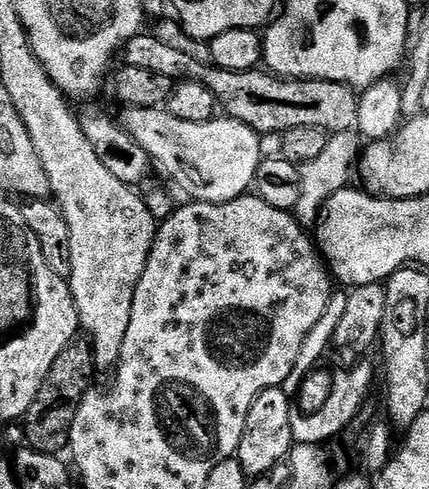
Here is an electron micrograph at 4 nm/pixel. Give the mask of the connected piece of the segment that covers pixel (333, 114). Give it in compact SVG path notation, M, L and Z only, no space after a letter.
M141 33L139 35L135 35L132 38L132 42L127 44L126 50L123 52L124 60L123 62L130 66L136 66L138 69L146 69L149 70L152 74L161 74L163 77L168 77L175 81L183 81L183 80L192 80L194 82L201 83L213 94L213 97L216 99L217 104L223 109L223 114L230 119L237 119L238 121L242 121L248 126L250 129L254 129L257 135L262 136L268 133L283 133L289 131L290 129L299 129L302 125L314 125L314 129L322 129L323 131L329 133L335 133L337 131L350 131L355 128L356 122L358 121L358 101L360 100L359 94L353 88L346 86L344 83L335 83L334 81L326 81L325 79L282 79L278 75L274 75L269 73L264 69L255 69L246 72L230 72L224 68L220 68L215 65L207 65L204 63L199 63L198 60L195 59L192 55L187 55L186 52L183 51L180 47L171 47L170 44L167 43L164 39L159 39L156 35L147 35L147 33Z

